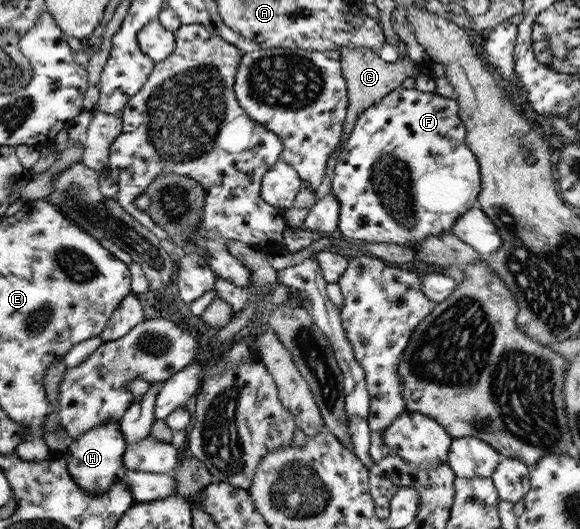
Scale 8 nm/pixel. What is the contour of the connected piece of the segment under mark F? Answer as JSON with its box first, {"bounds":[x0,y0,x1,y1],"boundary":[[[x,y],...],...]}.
{"bounds":[331,88,481,250],"boundary":[[[396,88],[390,94],[387,94],[380,102],[375,102],[372,106],[366,107],[356,119],[354,123],[354,128],[342,149],[342,152],[338,155],[338,160],[336,161],[336,165],[334,167],[334,179],[331,182],[331,193],[334,195],[334,198],[338,199],[339,205],[339,222],[338,222],[338,237],[342,240],[346,240],[348,242],[389,242],[390,244],[399,244],[400,246],[406,246],[408,248],[412,248],[413,250],[418,250],[422,241],[425,241],[426,237],[438,236],[444,233],[447,233],[454,227],[454,223],[459,218],[460,215],[464,214],[470,207],[475,206],[477,204],[478,193],[481,191],[481,176],[478,161],[476,160],[476,155],[470,150],[470,147],[466,144],[465,138],[467,137],[467,130],[462,122],[462,119],[458,116],[458,101],[455,97],[446,98],[438,95],[437,93],[430,92],[420,92],[420,90],[416,89],[406,89],[406,88]]]}

